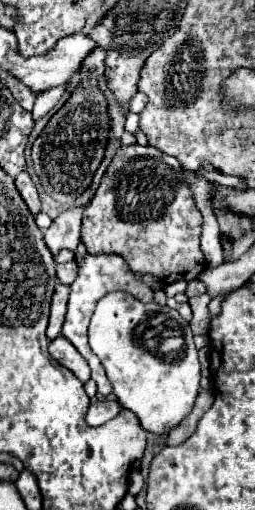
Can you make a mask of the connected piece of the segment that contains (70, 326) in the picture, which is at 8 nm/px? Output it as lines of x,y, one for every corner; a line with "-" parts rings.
84,254
78,262
78,278
72,282
70,286
70,300
68,300
68,312
66,312
66,320
62,326
62,336
66,340
70,340
74,344
74,348
84,356
84,360
88,362
88,366
92,368
92,380
98,386
98,396
108,396
112,392
112,384
106,378
104,366
98,362
96,354
90,350
88,346
88,324
94,312
96,302
106,296
112,290
124,290
128,294
132,294
134,298
138,298
140,302
152,302
152,290
142,282
140,276
134,276
126,264
126,260
118,254

